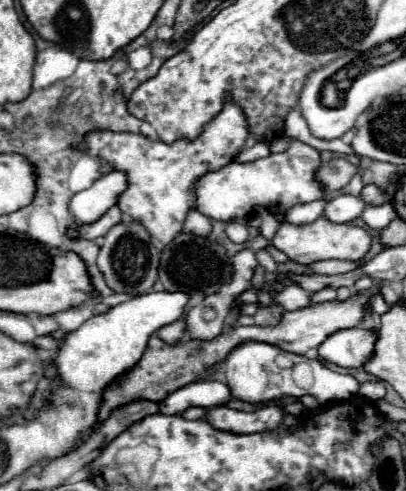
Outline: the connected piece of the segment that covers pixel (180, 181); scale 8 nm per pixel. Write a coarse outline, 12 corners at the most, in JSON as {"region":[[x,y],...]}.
{"region":[[228,97],[190,141],[88,131],[82,149],[126,173],[118,207],[168,245],[192,185],[248,137]]}

